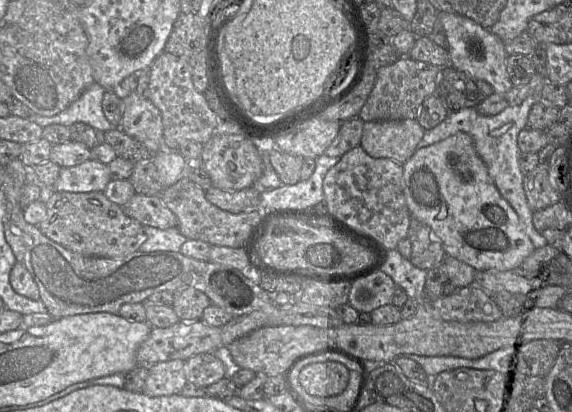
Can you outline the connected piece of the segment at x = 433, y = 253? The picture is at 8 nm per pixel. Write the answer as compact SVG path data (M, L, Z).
M416 219L411 221L407 238L412 245L410 261L420 269L429 270L438 266L447 256L431 229Z

